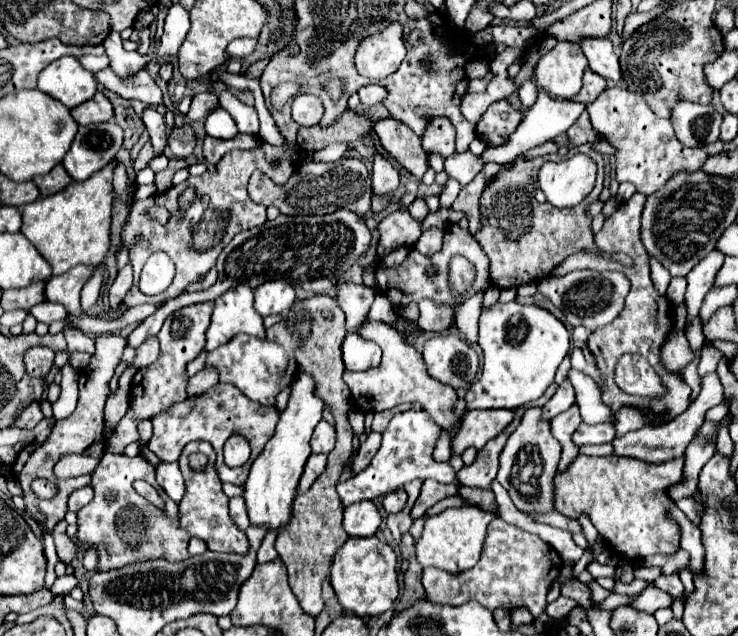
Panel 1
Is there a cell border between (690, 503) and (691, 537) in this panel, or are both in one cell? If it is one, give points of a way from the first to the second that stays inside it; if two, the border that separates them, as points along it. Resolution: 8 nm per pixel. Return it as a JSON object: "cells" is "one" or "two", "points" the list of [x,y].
{"cells":"two","points":[[675,507],[678,507],[696,526],[700,527]]}

